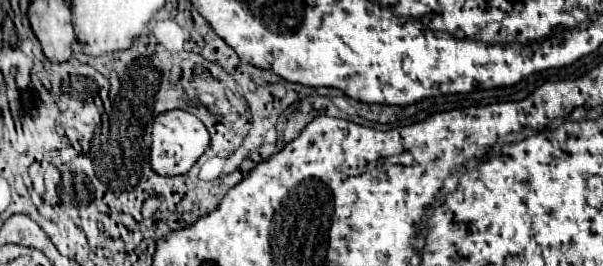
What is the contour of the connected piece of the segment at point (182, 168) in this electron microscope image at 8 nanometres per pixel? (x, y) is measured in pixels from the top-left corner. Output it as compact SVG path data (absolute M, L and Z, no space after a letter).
M184 111L160 113L154 119L154 127L152 127L150 167L158 175L170 175L170 177L174 177L174 175L186 175L192 169L192 165L204 155L204 151L208 147L210 147L208 129L204 127L204 123L196 115L184 113Z

